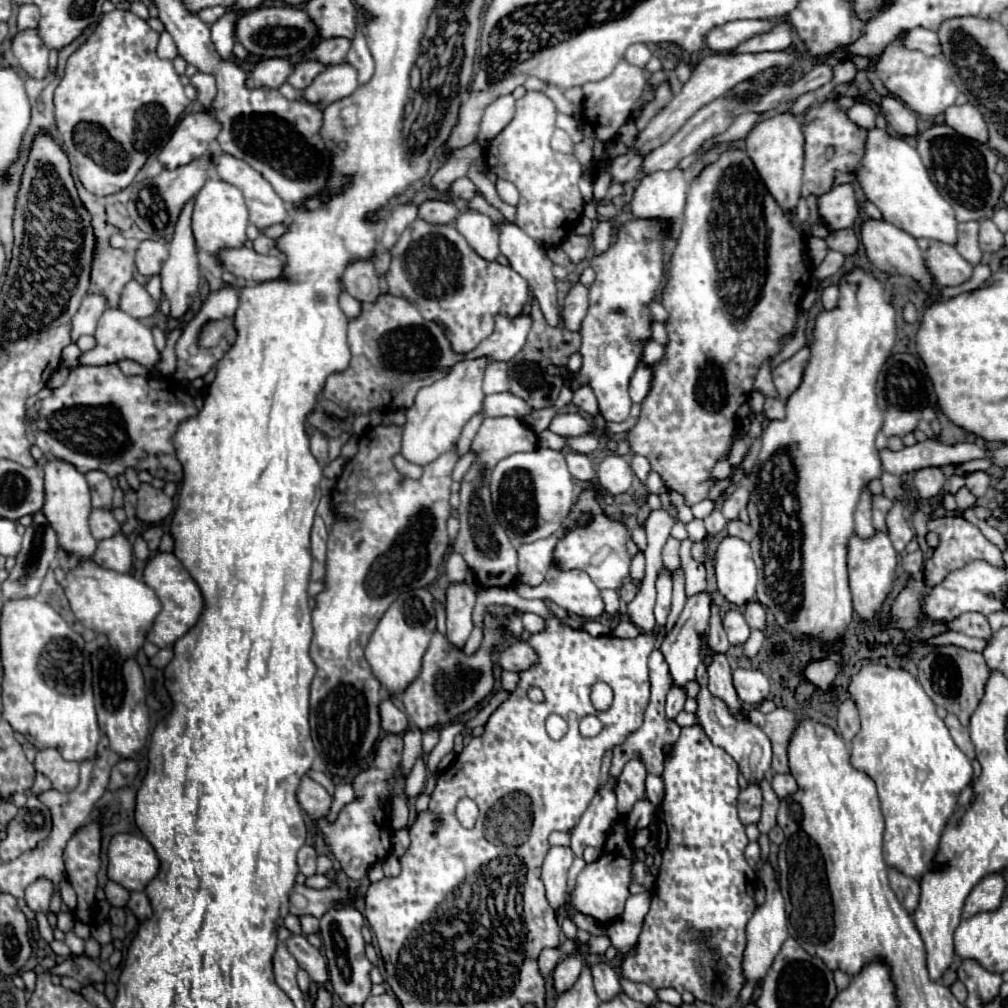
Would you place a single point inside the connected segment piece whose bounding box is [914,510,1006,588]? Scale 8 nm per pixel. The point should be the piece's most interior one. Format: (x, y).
(961, 543)

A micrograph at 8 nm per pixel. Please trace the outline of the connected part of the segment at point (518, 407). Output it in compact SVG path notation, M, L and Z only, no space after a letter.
M510 392L490 394L484 398L484 414L486 416L516 416L524 418L532 412L532 408L518 396Z

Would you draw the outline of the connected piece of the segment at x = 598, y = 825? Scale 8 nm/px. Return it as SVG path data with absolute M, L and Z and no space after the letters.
M610 778L608 784L596 792L580 822L572 828L570 848L576 858L582 858L582 850L586 846L602 846L606 842L610 826L618 820L614 788L616 784Z

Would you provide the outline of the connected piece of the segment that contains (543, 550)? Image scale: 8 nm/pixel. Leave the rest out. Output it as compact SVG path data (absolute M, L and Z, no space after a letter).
M552 534L550 538L544 538L544 540L536 540L532 544L522 544L518 548L518 580L520 582L530 586L542 584L546 570L552 566L554 542L558 542L558 534Z

